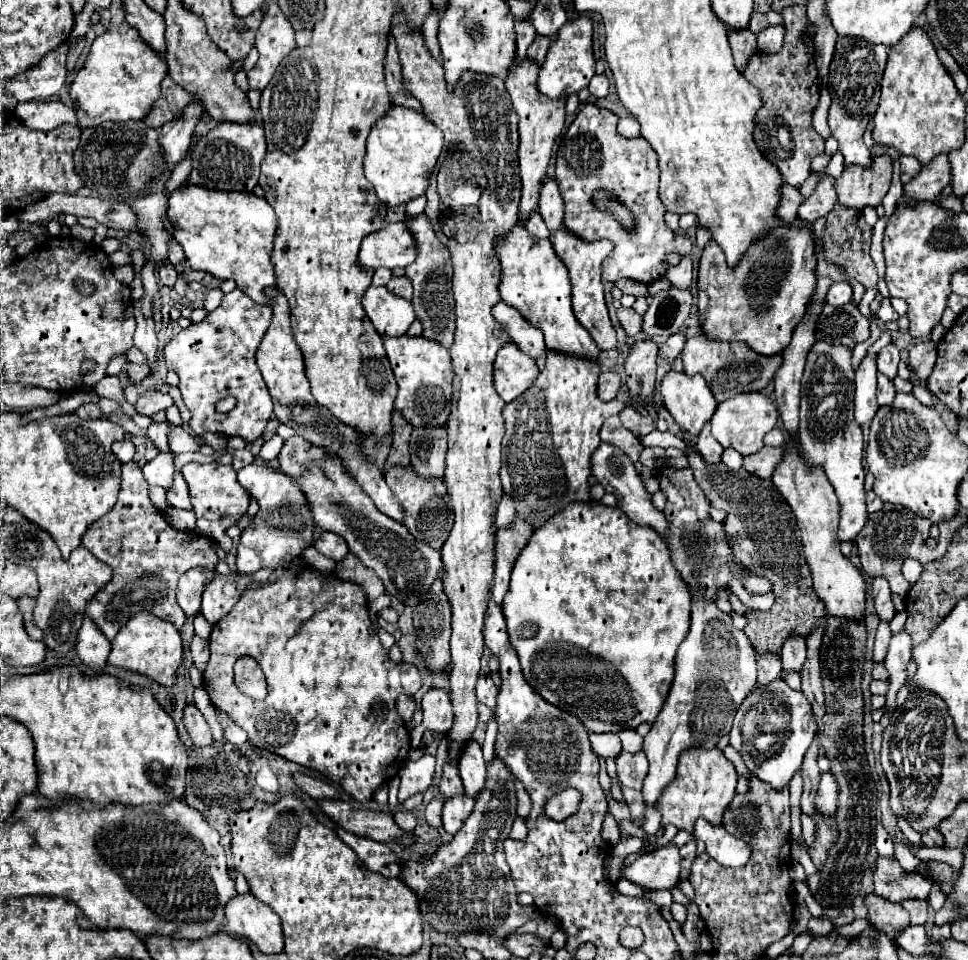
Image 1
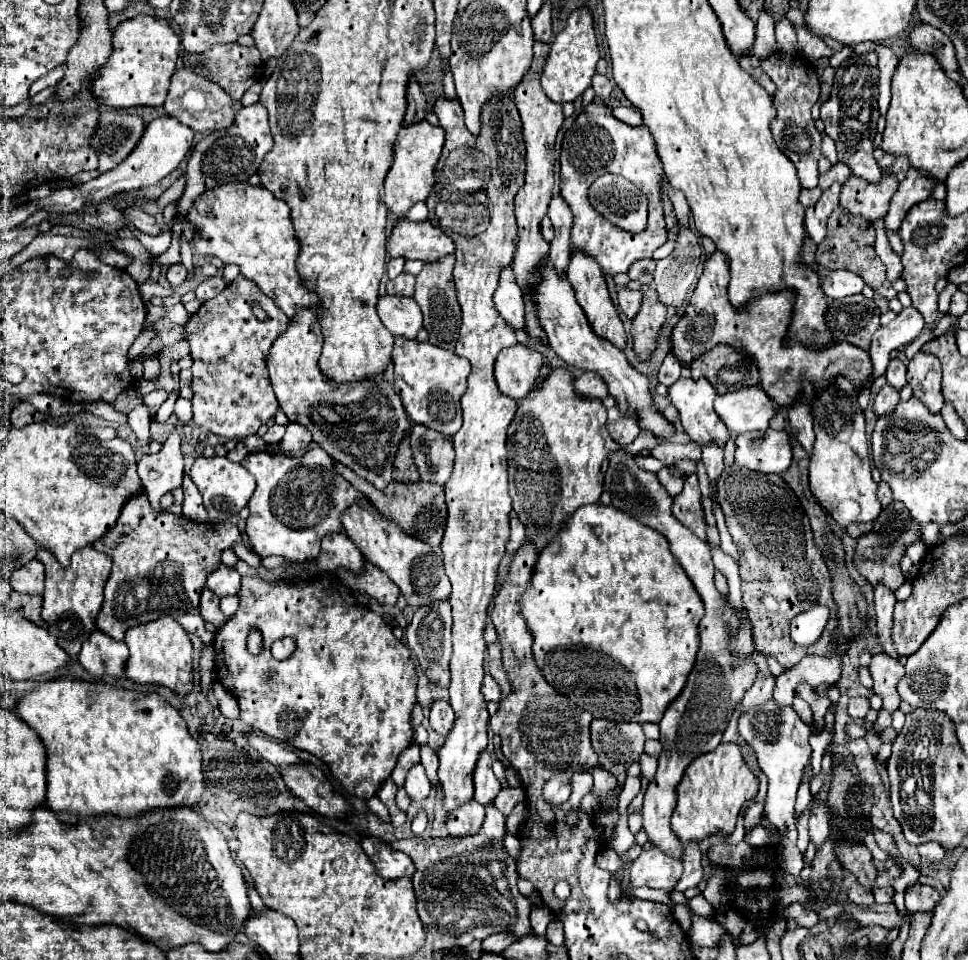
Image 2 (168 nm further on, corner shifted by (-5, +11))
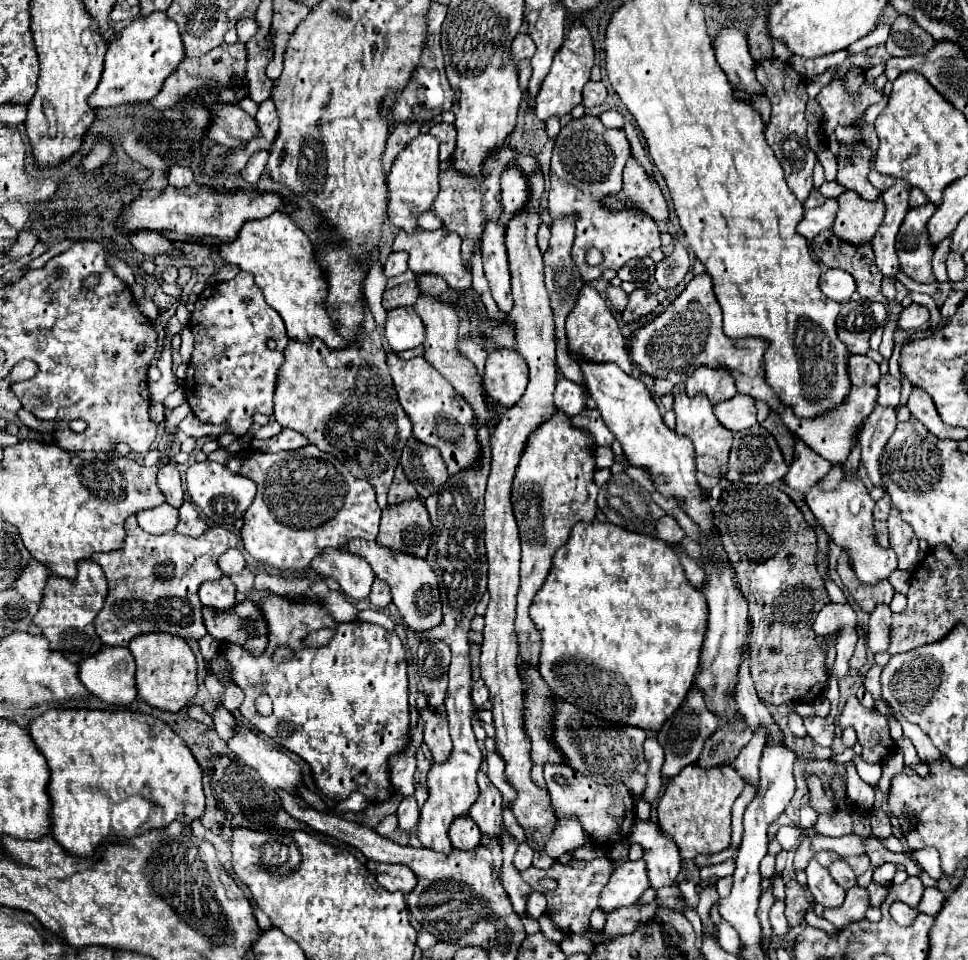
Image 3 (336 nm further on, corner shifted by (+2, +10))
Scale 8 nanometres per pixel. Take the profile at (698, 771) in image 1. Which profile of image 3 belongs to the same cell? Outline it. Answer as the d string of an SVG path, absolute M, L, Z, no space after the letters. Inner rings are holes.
M690 764L668 782L664 796L658 800L658 822L676 840L684 860L692 860L698 854L716 854L730 846L730 812L742 788L744 780L730 764L716 768Z

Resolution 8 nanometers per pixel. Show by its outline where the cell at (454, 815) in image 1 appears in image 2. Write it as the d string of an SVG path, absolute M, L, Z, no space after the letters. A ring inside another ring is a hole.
M471 799L471 803L463 803L459 811L453 811L447 817L447 829L451 837L467 837L475 835L481 829L483 821L485 821L485 807L479 807L479 803Z

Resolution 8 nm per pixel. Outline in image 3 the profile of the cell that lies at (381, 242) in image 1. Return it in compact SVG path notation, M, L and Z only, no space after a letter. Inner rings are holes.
M416 228L412 234L406 234L404 230L398 232L398 236L394 238L392 250L394 252L408 252L408 268L416 274L432 274L432 276L440 276L442 280L446 280L450 284L450 288L454 290L468 290L472 284L472 276L470 270L462 264L460 258L460 236L454 232L446 232L446 230L422 230Z

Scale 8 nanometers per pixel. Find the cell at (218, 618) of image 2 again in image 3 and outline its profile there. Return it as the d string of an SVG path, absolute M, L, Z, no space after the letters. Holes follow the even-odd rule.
M250 600L228 608L228 612L216 612L214 608L202 608L208 634L218 642L234 642L248 650L252 656L260 656L268 644L268 630L262 612Z

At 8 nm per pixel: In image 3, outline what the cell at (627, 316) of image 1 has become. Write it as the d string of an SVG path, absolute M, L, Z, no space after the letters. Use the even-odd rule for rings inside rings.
M610 286L608 288L608 300L612 302L612 306L616 308L616 312L622 312L628 304L628 294L622 290L622 288L614 288Z

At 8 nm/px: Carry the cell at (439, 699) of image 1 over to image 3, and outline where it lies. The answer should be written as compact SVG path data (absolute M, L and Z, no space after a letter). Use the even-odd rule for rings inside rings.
M426 708L422 712L422 720L424 720L424 742L428 744L428 748L434 756L434 762L444 762L452 750L446 716L440 710Z

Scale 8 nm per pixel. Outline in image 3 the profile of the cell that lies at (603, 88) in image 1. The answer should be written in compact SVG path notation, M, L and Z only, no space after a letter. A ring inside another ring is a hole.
M588 82L584 86L584 100L582 104L586 108L592 108L592 106L600 106L602 102L606 100L606 86L602 82Z

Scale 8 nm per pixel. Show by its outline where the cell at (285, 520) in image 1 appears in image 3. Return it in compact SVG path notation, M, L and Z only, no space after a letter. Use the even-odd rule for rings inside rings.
M314 444L292 452L244 452L236 454L228 468L256 482L258 492L250 508L244 512L244 526L240 530L246 552L262 562L280 570L304 570L312 558L326 546L342 548L352 538L374 540L380 526L380 506L376 504L376 492L368 480L354 478L334 456L318 450Z

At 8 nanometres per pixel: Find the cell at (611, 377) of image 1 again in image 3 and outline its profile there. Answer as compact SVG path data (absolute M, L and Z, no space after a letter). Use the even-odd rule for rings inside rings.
M568 378L558 380L556 392L554 392L554 404L558 410L566 412L568 416L576 416L586 408L588 390L582 384L576 384Z

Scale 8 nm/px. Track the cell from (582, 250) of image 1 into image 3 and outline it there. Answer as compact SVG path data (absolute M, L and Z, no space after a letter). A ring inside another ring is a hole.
M586 284L580 290L576 306L568 314L566 336L568 336L572 354L576 352L576 356L580 354L580 358L592 360L592 362L616 362L624 372L628 372L628 374L632 372L632 362L630 362L630 356L626 350L626 340L620 332L620 326L618 326L616 318L612 316L610 308L606 306L606 302L602 300L602 296L590 284Z

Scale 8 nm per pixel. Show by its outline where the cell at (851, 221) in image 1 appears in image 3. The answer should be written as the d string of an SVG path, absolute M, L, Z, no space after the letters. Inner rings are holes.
M830 228L820 232L816 240L812 240L812 256L818 264L826 268L840 268L856 280L856 288L864 300L874 300L880 294L880 270L874 262L874 252L870 244L862 244L860 248L852 248L852 244L844 244Z

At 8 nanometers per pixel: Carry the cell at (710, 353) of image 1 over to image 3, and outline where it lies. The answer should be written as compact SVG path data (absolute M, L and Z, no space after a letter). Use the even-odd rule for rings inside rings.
M696 368L696 372L686 380L686 394L706 394L712 404L736 396L736 382L726 368Z

